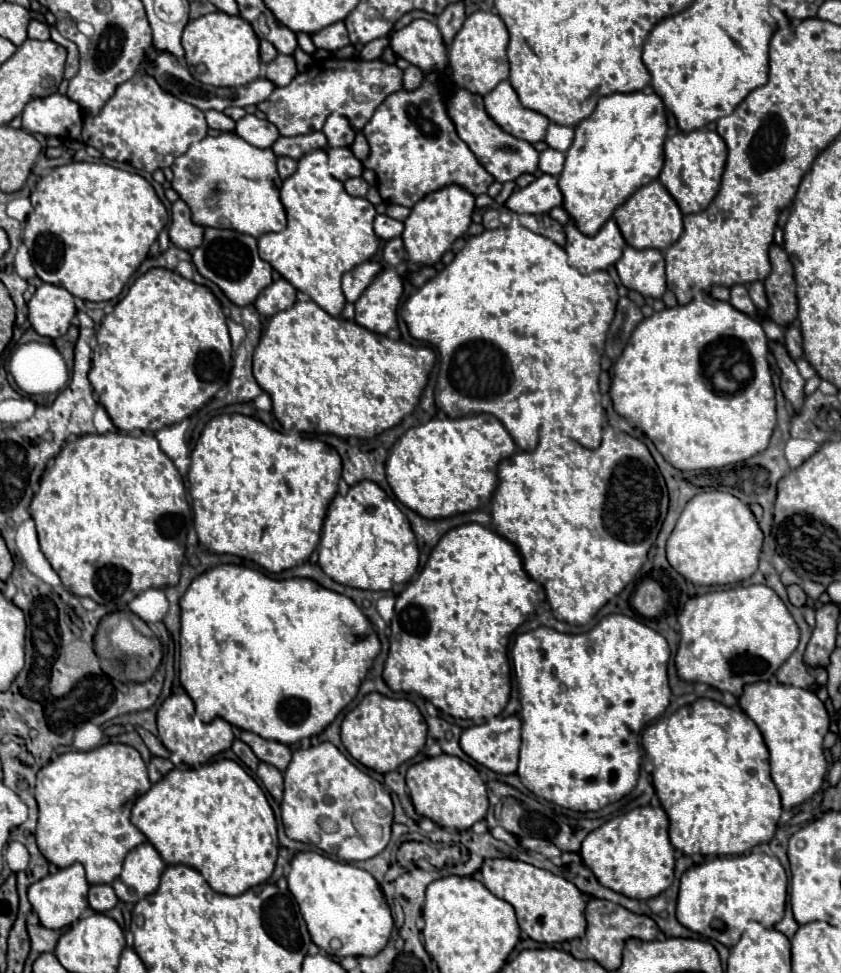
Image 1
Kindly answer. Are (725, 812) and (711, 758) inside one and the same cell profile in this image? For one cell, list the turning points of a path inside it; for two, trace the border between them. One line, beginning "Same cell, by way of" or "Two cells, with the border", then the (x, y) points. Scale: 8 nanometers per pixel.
Same cell, by way of (721, 805)

